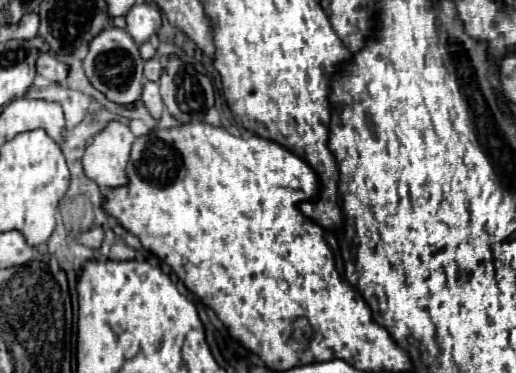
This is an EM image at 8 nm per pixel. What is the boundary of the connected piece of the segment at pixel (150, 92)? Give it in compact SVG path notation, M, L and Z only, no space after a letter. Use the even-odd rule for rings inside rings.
M145 80L143 84L143 96L141 96L145 108L149 110L149 114L159 120L163 116L163 102L161 102L161 96L159 96L159 84L157 82L149 82Z

